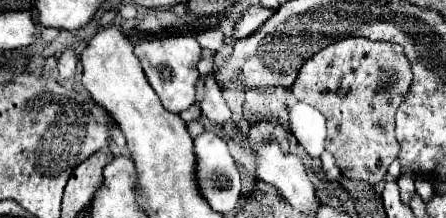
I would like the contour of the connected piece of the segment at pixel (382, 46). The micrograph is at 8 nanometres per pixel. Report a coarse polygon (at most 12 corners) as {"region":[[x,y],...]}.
{"region":[[327,45],[291,91],[325,115],[343,177],[377,185],[399,153],[403,47]]}

